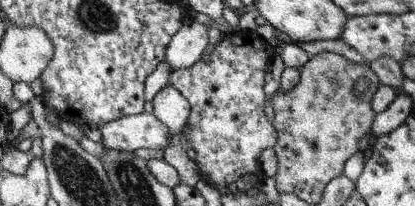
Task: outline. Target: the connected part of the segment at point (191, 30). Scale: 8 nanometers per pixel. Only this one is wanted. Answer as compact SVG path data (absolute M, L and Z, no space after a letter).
M192 21L174 35L166 51L170 73L176 69L190 69L202 58L209 43L208 29L208 25Z

